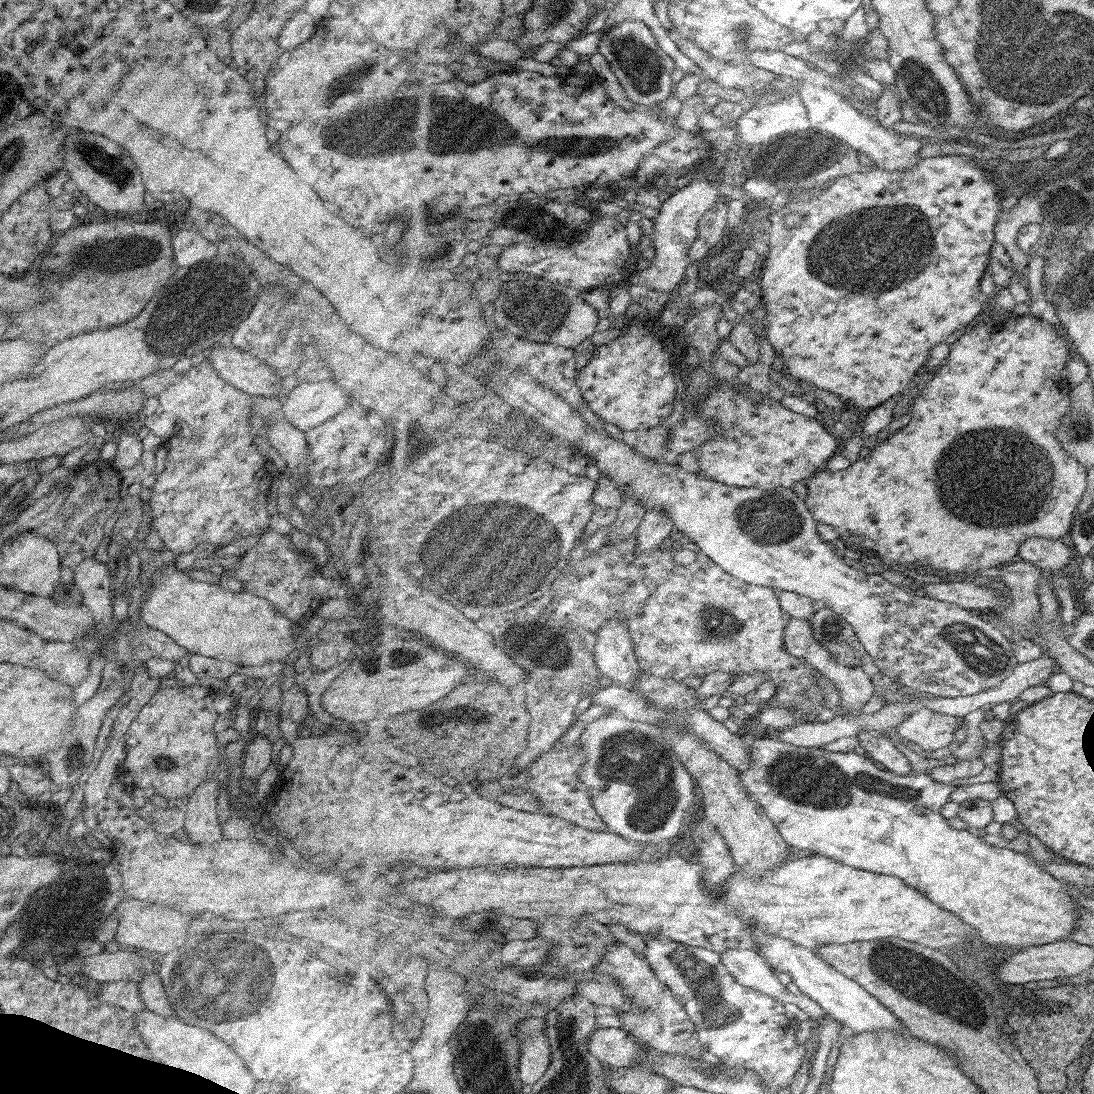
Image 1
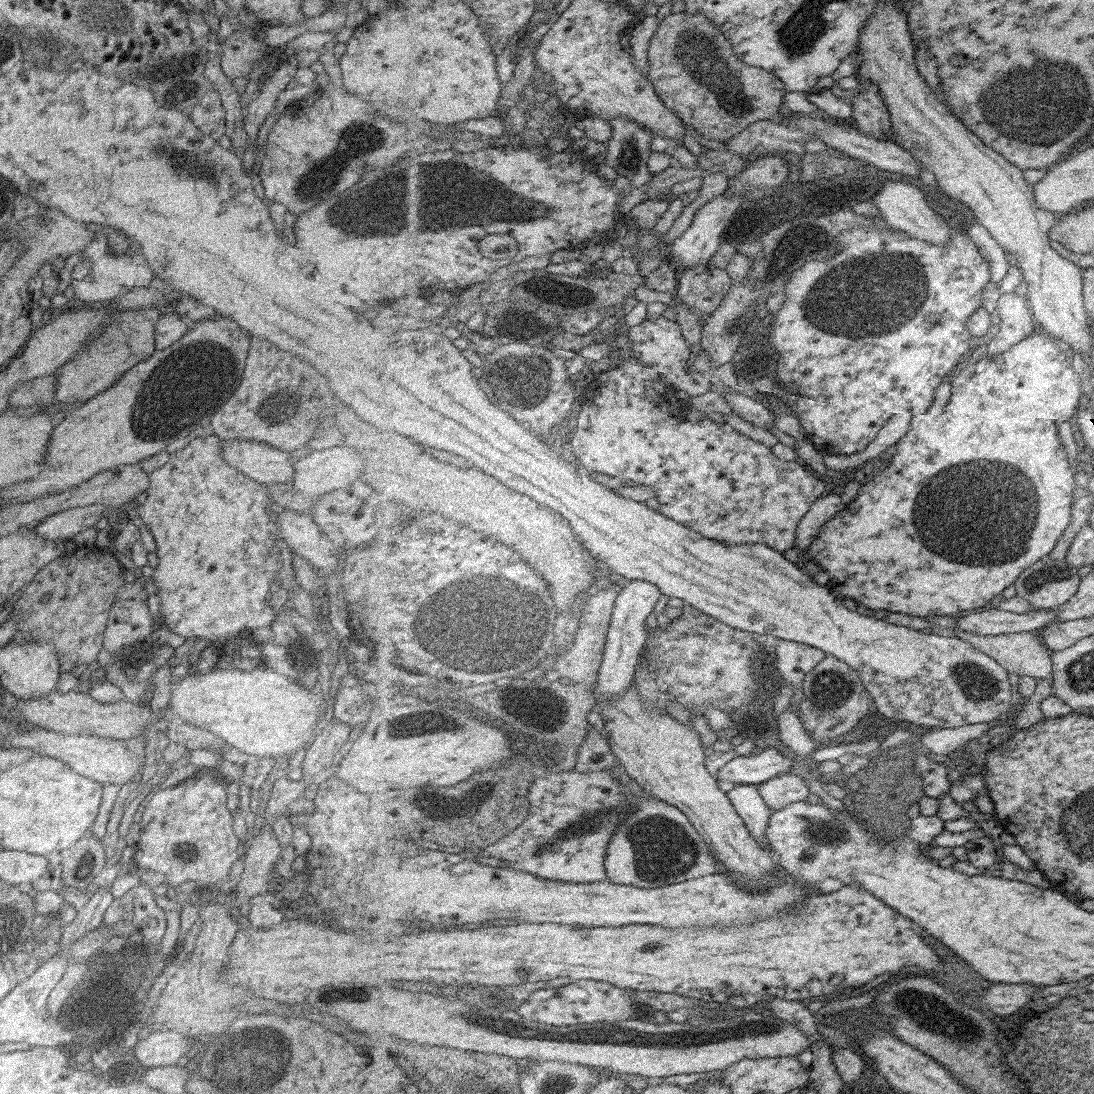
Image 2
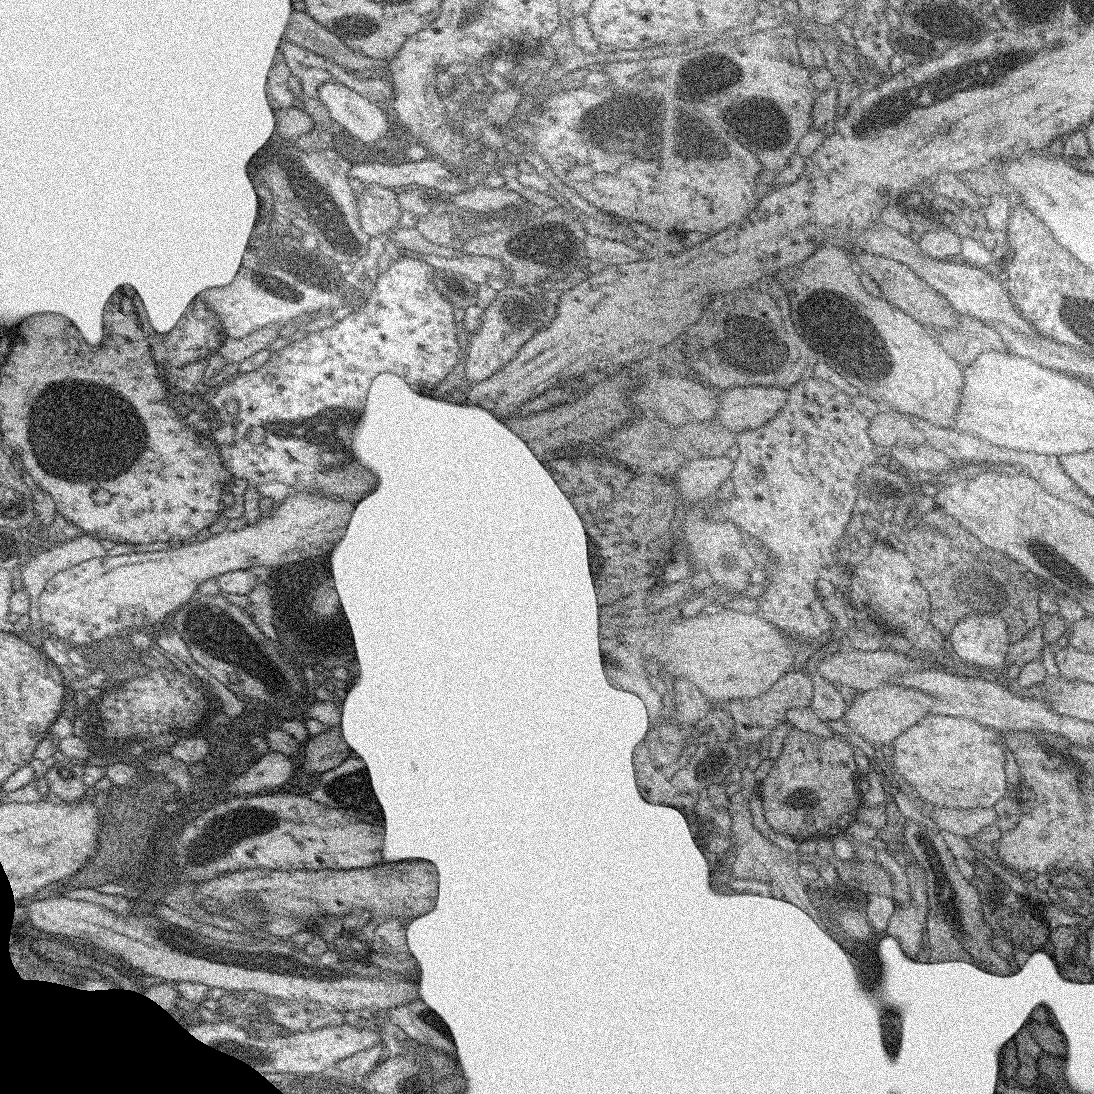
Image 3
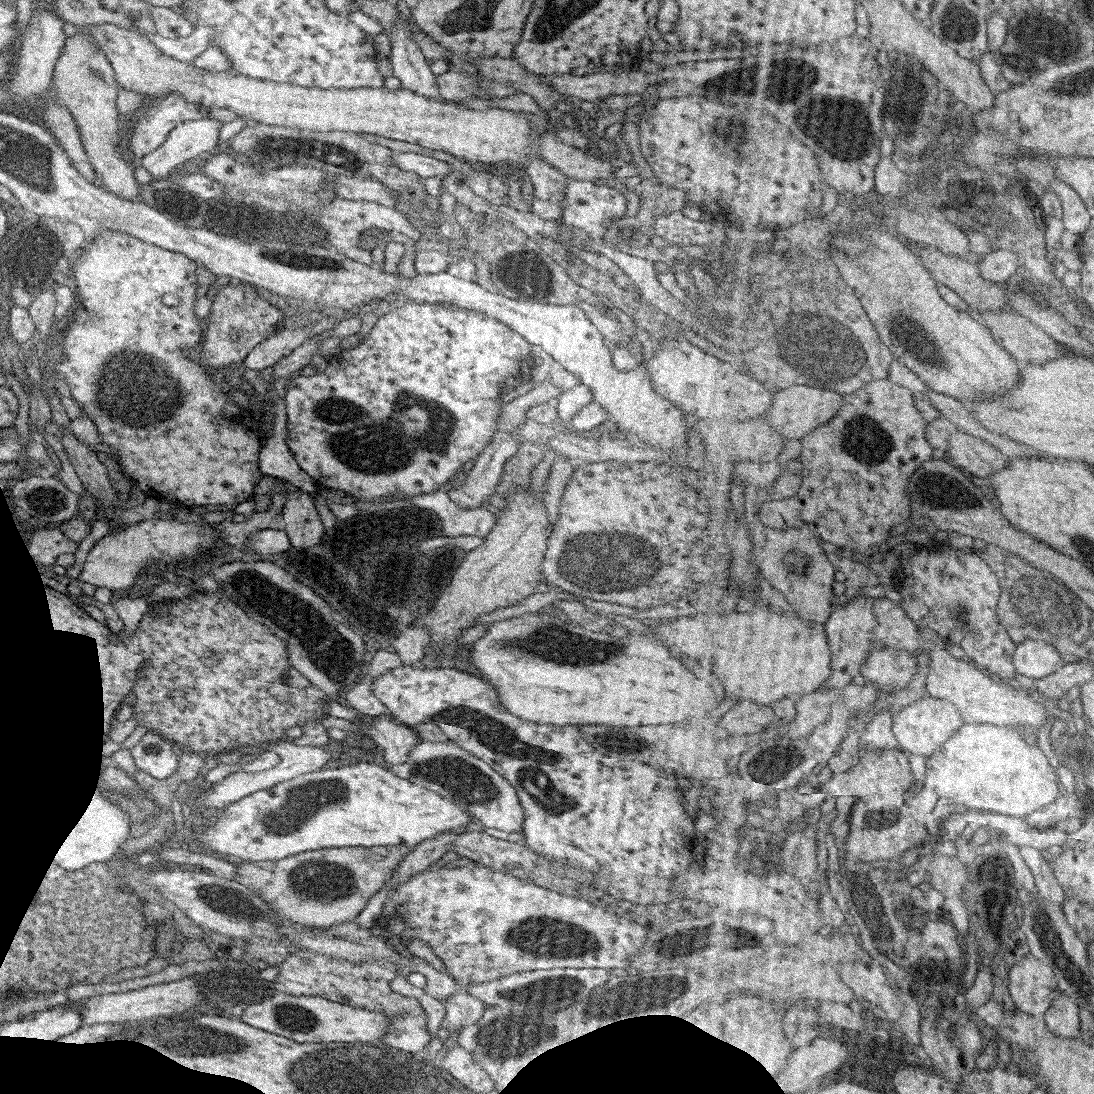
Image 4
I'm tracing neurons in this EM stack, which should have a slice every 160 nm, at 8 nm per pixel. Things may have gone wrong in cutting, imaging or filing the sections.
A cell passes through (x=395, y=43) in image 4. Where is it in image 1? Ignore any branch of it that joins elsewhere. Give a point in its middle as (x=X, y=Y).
(x=676, y=229)

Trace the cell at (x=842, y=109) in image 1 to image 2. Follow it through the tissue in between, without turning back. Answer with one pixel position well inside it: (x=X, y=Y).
(x=903, y=206)

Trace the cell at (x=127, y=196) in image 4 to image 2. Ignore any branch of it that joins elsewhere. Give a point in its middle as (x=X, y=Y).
(x=1083, y=233)

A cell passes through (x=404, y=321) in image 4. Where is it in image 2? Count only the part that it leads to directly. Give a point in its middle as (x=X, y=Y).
(x=707, y=477)

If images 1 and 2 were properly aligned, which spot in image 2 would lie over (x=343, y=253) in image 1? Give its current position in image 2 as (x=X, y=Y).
(x=315, y=327)

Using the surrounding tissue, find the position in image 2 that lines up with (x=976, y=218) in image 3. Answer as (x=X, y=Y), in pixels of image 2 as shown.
(x=100, y=265)

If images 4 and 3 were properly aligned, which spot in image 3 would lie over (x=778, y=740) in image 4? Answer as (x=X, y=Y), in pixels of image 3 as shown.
(x=711, y=738)

